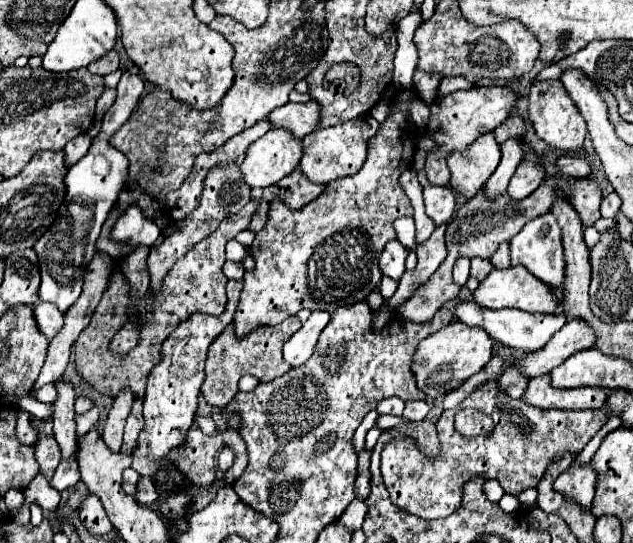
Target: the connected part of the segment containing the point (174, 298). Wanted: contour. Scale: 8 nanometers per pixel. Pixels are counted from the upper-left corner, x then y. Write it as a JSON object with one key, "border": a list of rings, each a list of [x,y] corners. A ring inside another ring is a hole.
{"border":[[[250,199],[238,213],[224,219],[220,223],[220,227],[208,239],[196,243],[196,247],[192,247],[182,259],[178,259],[174,263],[174,267],[164,277],[162,293],[158,293],[154,297],[146,297],[144,301],[132,303],[128,299],[130,287],[128,287],[126,277],[122,273],[114,273],[110,277],[110,283],[102,295],[102,301],[98,303],[98,307],[92,315],[90,325],[80,333],[78,341],[74,343],[74,353],[76,353],[74,365],[76,365],[76,371],[84,377],[84,381],[88,381],[96,391],[100,391],[102,395],[108,395],[108,397],[116,397],[124,385],[130,385],[134,395],[138,395],[138,397],[144,395],[146,377],[160,359],[160,345],[174,331],[174,327],[182,319],[186,319],[188,315],[192,315],[196,311],[208,313],[208,315],[220,315],[224,311],[224,307],[226,307],[226,291],[224,289],[226,289],[226,281],[228,281],[222,273],[222,265],[226,261],[224,245],[250,225],[250,219],[256,213],[258,205],[260,205],[260,199]],[[128,317],[138,317],[138,321],[144,325],[144,329],[140,335],[140,343],[124,359],[120,359],[110,353],[108,343]]]}

